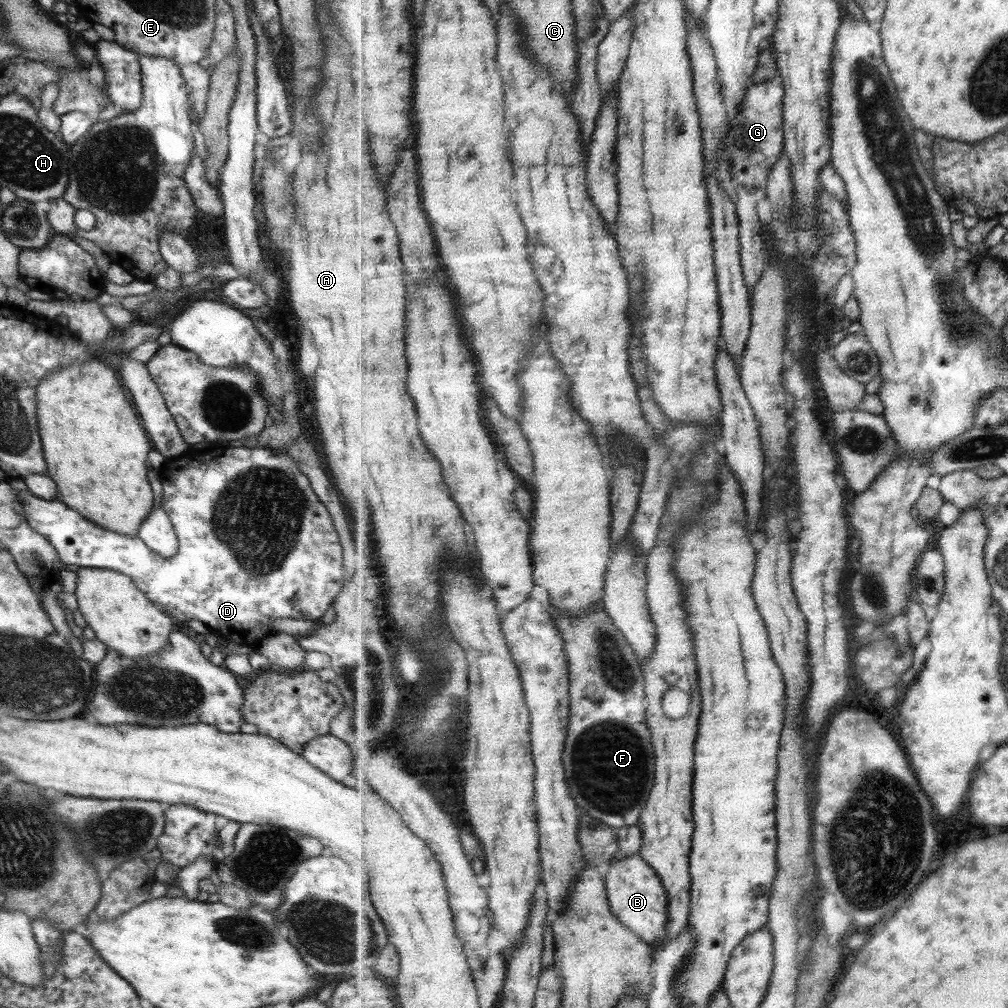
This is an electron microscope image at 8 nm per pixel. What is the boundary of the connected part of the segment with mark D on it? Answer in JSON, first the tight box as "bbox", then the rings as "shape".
{"bbox":[14,444,350,647],"shape":[[[219,444],[214,448],[206,450],[187,450],[187,452],[166,459],[159,468],[158,477],[162,486],[161,508],[170,518],[172,527],[176,532],[178,547],[175,554],[170,557],[162,557],[153,552],[137,535],[125,536],[117,534],[107,529],[102,529],[99,525],[84,519],[77,511],[67,508],[65,504],[55,501],[41,500],[33,496],[28,490],[14,490],[17,500],[23,507],[22,520],[26,522],[29,528],[36,532],[37,536],[42,536],[55,549],[57,558],[62,564],[71,564],[77,567],[85,568],[102,568],[120,572],[129,576],[136,584],[136,587],[143,592],[152,603],[163,606],[164,612],[175,619],[176,622],[184,620],[199,620],[209,631],[214,632],[217,636],[225,641],[231,640],[238,645],[255,647],[271,636],[273,629],[269,628],[269,622],[279,620],[279,618],[293,618],[293,620],[311,620],[327,621],[330,618],[332,602],[338,596],[340,588],[344,586],[344,570],[342,565],[350,558],[347,548],[341,538],[341,533],[335,522],[335,516],[327,514],[325,506],[317,499],[315,493],[307,481],[307,477],[296,469],[293,459],[284,452],[277,452],[271,448],[263,447],[228,447]]]}

